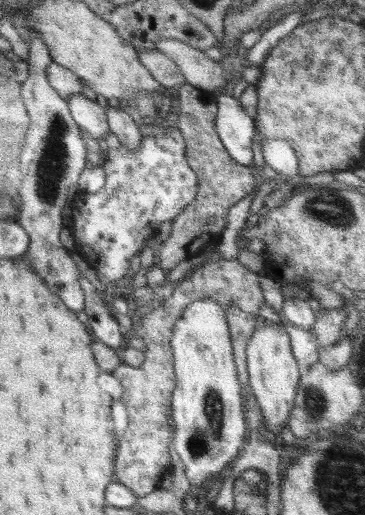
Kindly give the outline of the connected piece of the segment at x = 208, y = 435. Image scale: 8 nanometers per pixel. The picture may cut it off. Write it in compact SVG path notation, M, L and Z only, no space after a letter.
M200 298L186 306L170 338L176 377L171 402L176 424L173 444L184 464L193 495L208 487L211 480L239 456L241 447L248 441L243 393L226 319L218 302Z

